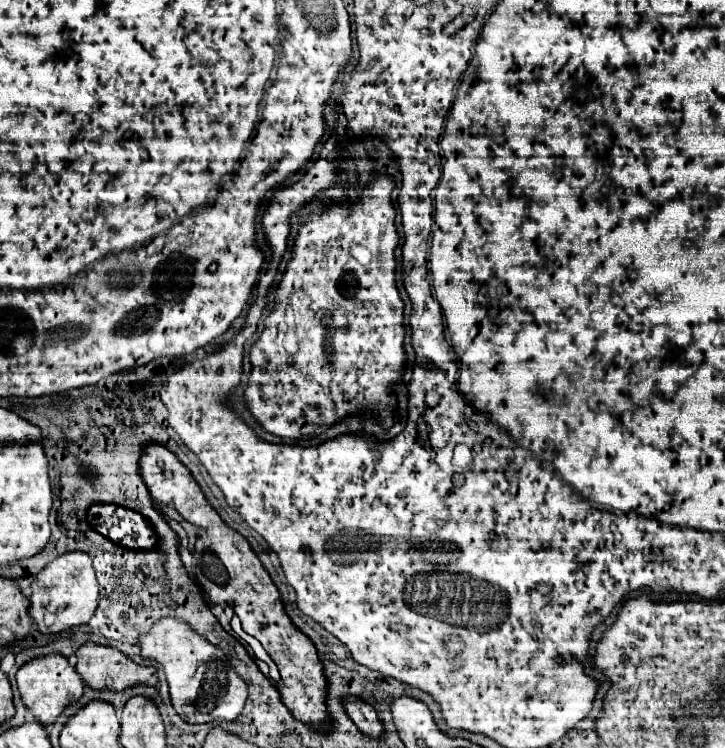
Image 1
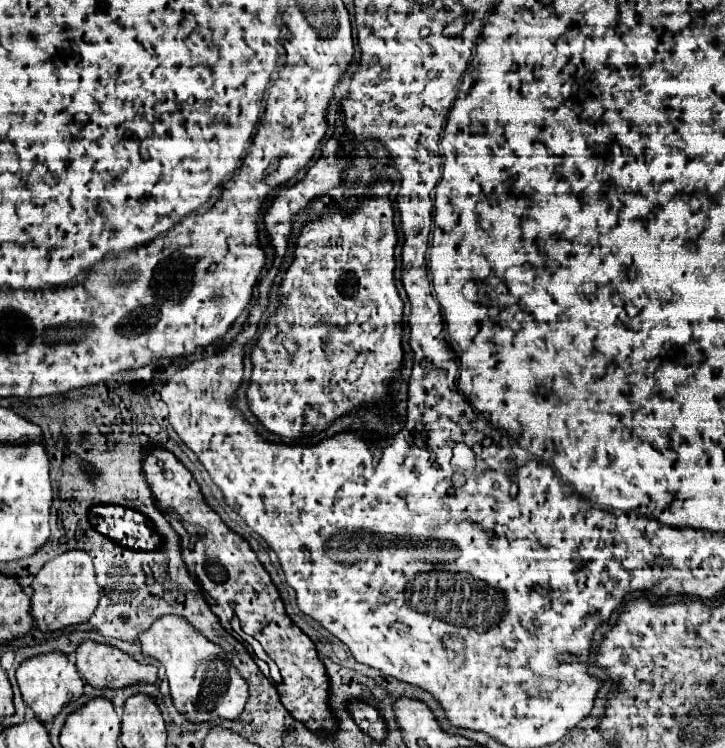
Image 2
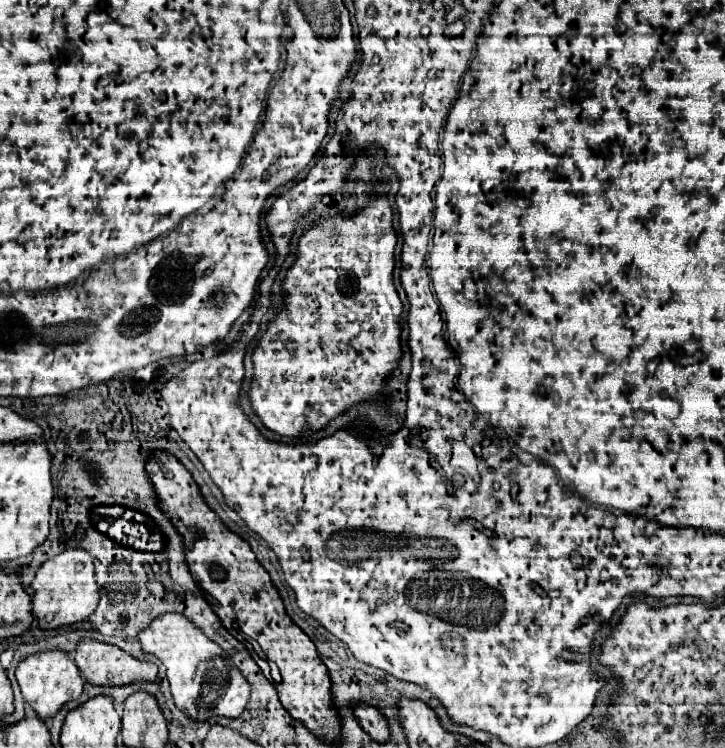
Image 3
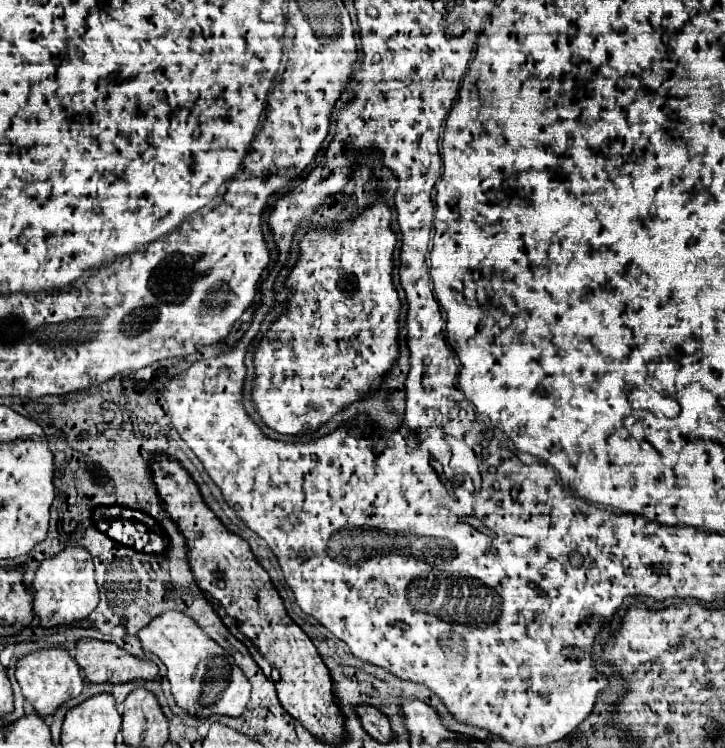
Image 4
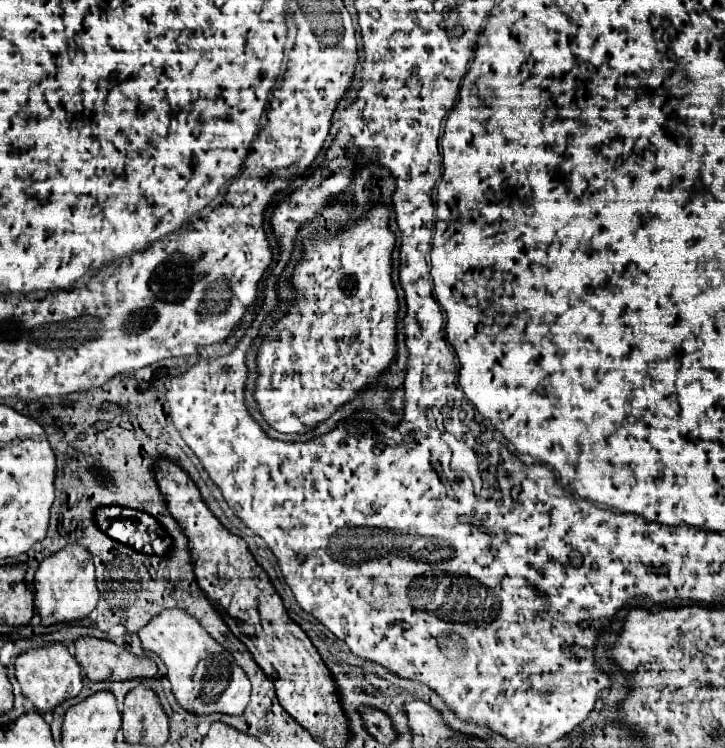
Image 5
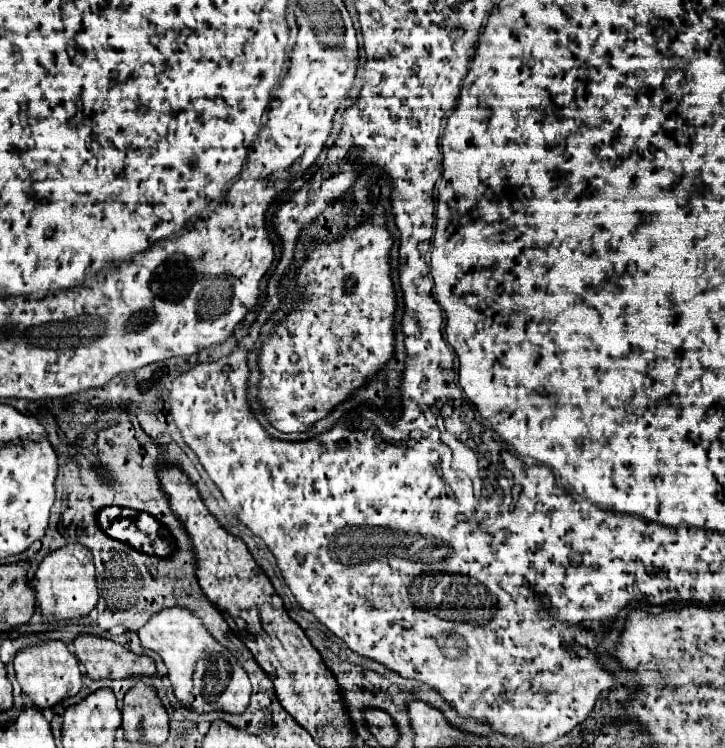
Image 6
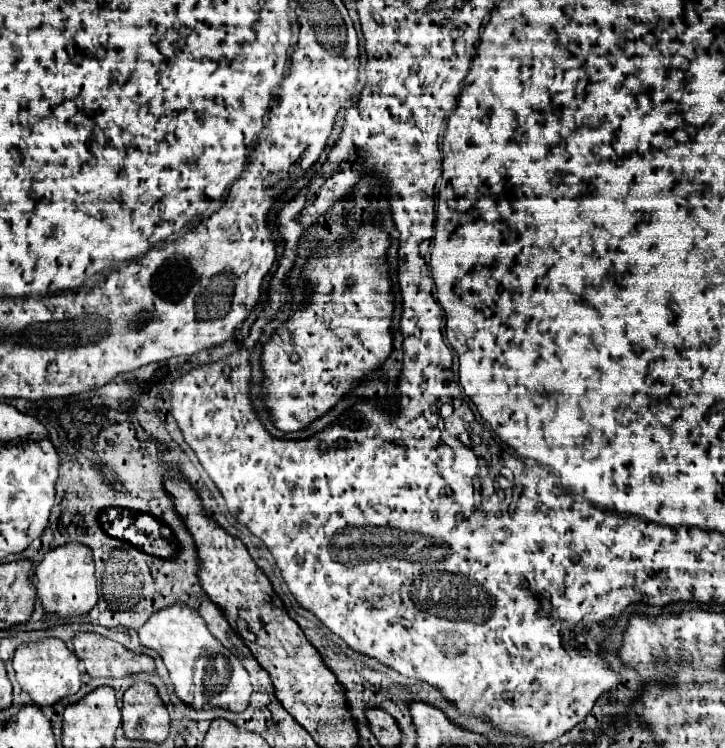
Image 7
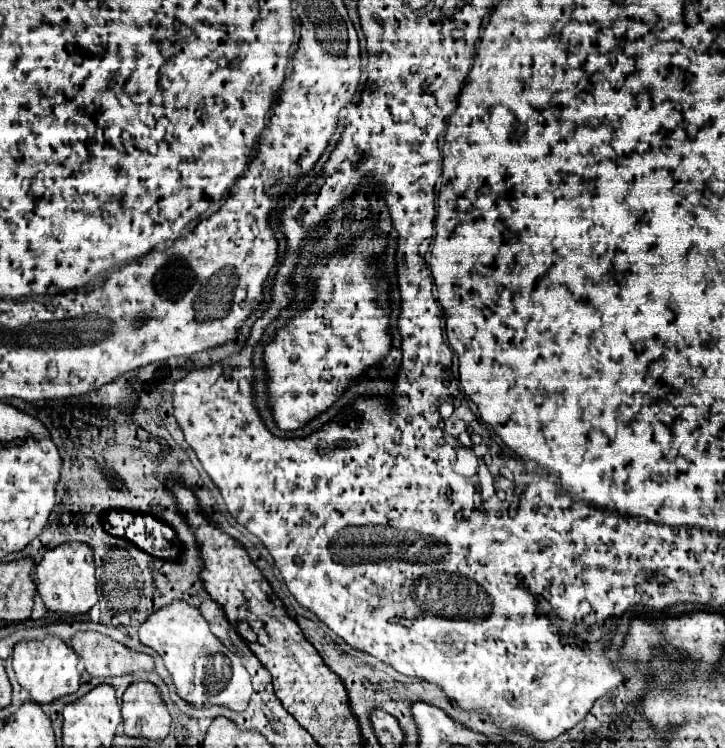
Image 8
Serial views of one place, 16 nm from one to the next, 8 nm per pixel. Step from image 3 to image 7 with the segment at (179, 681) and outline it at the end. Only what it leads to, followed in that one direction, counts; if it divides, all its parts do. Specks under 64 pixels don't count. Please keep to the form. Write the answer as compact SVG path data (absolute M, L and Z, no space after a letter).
M174 604L150 616L150 620L138 630L140 642L146 648L152 648L164 660L176 696L196 710L224 708L230 712L244 712L252 686L250 676L244 670L242 662L208 632L204 620L196 614L196 610Z

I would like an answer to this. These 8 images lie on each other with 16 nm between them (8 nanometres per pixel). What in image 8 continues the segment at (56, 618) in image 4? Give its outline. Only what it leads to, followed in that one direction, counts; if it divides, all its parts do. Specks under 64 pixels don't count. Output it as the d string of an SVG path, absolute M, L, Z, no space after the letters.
M68 542L48 550L42 562L36 566L34 584L48 612L56 612L60 616L86 614L98 602L92 548L82 542Z

